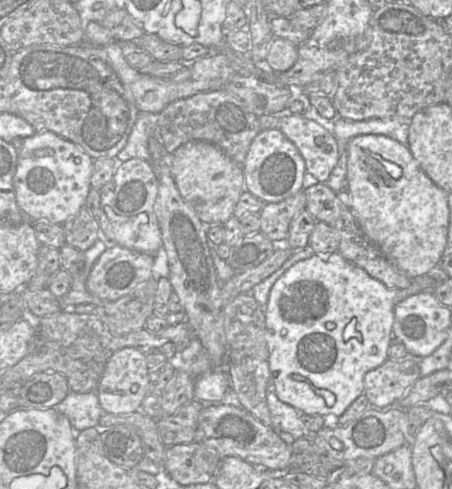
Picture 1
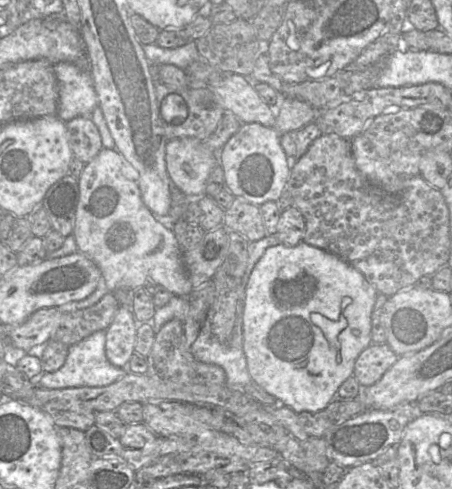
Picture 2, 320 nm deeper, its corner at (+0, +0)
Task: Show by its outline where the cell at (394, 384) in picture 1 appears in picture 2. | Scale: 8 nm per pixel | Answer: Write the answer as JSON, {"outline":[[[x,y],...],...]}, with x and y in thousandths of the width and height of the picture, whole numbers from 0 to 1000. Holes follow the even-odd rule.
{"outline":[[[823,701],[792,726],[781,767],[801,791],[825,787],[881,730],[858,703]]]}

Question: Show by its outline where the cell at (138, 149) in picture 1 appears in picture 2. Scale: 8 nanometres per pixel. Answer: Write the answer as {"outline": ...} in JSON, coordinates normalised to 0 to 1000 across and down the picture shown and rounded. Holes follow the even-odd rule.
{"outline":[[[131,127],[117,141],[131,182],[124,237],[142,249],[177,235],[199,237],[221,270],[226,297],[259,307],[228,227],[217,215],[217,196],[197,141],[159,127]]]}

